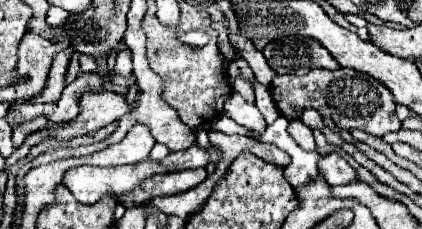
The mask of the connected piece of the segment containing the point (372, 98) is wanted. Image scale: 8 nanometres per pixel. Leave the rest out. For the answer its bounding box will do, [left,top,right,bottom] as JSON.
[271,70,401,136]

